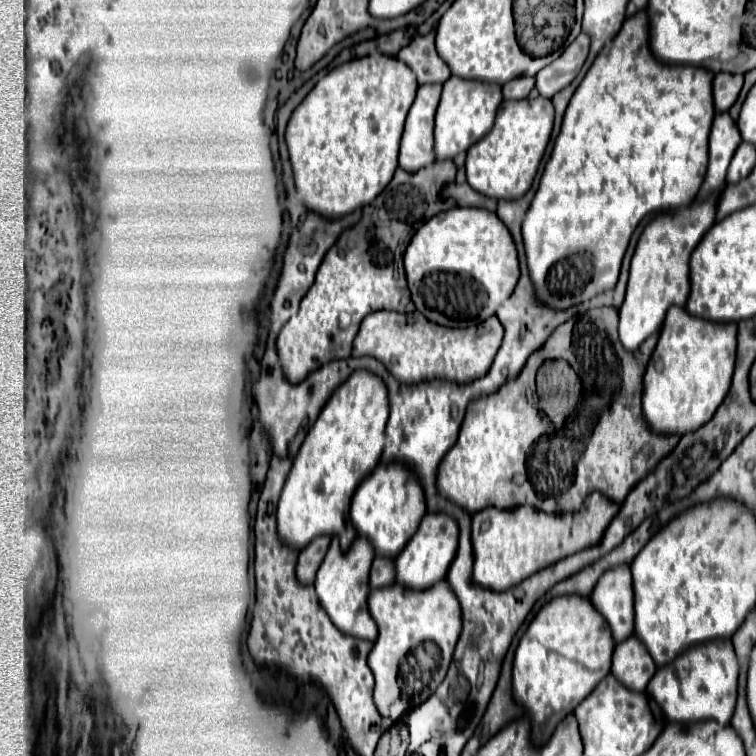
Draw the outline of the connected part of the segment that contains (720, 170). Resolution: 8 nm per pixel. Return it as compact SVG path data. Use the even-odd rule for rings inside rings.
M728 112L716 114L712 132L710 132L710 164L696 200L704 200L712 192L716 192L720 186L724 186L728 164L740 142L742 142L740 130L736 122L730 118L730 114Z

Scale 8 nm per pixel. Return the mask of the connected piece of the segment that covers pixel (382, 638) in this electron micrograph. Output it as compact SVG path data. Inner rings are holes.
M446 580L436 582L436 586L430 586L428 590L408 590L398 582L386 588L376 588L370 592L368 608L378 624L378 640L374 642L374 648L368 656L368 666L376 676L374 702L382 716L392 718L396 722L410 706L410 700L426 700L436 690L438 678L442 682L442 678L446 676L448 664L454 654L454 646L462 632L462 610L454 590ZM422 644L434 644L434 670L422 670L422 678L416 678L414 690L404 692L400 682L400 664L408 658L412 650L416 650Z

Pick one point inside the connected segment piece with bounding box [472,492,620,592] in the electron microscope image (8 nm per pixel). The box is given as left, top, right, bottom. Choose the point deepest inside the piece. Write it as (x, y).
(509, 545)

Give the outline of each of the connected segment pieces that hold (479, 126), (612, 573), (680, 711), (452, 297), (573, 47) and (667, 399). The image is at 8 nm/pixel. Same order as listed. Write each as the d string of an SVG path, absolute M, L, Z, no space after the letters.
M452 76L442 90L442 100L436 112L436 158L438 160L452 160L456 154L466 152L474 142L486 136L494 124L496 110L502 102L502 86L488 84L480 80L466 80L460 76Z
M628 564L606 570L596 582L590 600L610 624L616 642L634 632L634 592Z
M718 638L696 644L684 650L672 664L660 666L646 686L646 692L660 704L668 720L674 722L700 722L716 720L722 726L730 724L736 706L736 680L738 658L730 638Z
M456 206L430 218L408 244L404 268L416 308L430 322L450 328L466 328L490 318L510 298L520 278L516 244L504 222L486 208Z
M580 32L580 36L564 50L560 58L556 58L552 64L548 64L544 70L536 76L536 88L540 96L552 98L556 92L566 88L584 66L584 60L590 50L590 38L588 34Z
M670 306L668 310L658 344L654 348L654 354L648 362L648 370L644 376L644 398L642 398L642 408L646 422L652 426L652 430L664 430L664 434L672 434L672 430L680 430L682 434L698 430L704 422L712 418L720 402L724 400L732 372L734 372L734 360L736 360L736 334L738 334L738 324L728 322L728 324L718 324L718 322L708 322L704 318L696 318L688 314L688 310L680 306Z

